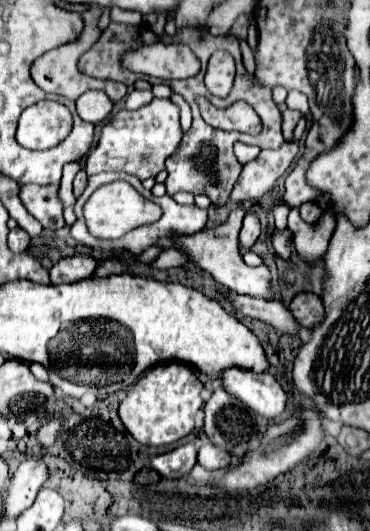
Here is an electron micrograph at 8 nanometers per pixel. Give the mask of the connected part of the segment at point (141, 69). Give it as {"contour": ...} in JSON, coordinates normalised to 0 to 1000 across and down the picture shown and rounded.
{"contour":[[[492,81],[389,85],[362,100],[341,100],[330,115],[335,126],[362,137],[427,145],[443,153],[508,149],[541,134],[541,115]]]}

